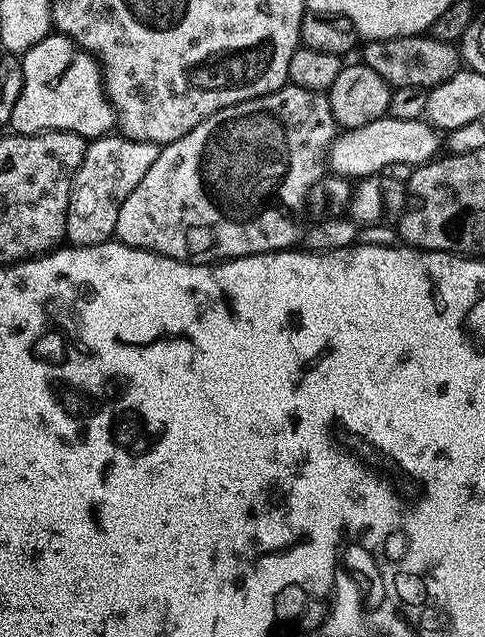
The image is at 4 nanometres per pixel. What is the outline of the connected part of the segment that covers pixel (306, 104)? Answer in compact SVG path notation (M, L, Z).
M285 84L280 90L267 94L261 98L251 98L245 102L239 102L233 106L222 108L214 112L202 124L198 124L186 136L174 140L169 146L161 149L158 160L150 164L150 172L138 180L138 188L126 196L126 204L122 204L122 212L118 212L118 224L115 237L119 241L133 246L136 250L149 250L155 254L161 254L167 258L173 258L176 262L194 262L197 264L216 264L221 260L234 258L247 258L249 254L270 254L277 250L287 250L297 241L296 213L302 210L306 197L313 184L319 182L322 177L322 155L326 147L331 145L333 138L338 133L338 127L334 116L330 112L330 104L324 94L315 94L306 88L298 88L291 84Z

